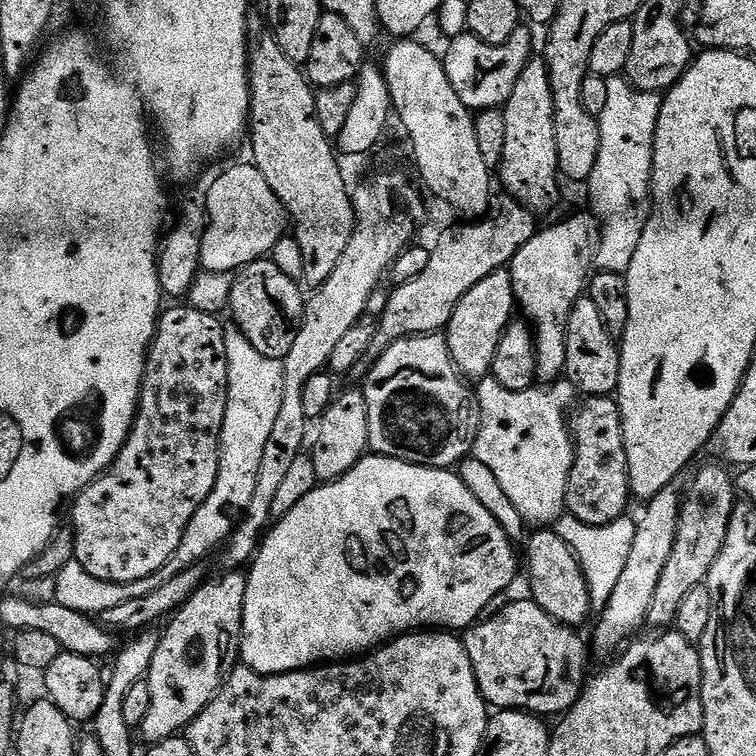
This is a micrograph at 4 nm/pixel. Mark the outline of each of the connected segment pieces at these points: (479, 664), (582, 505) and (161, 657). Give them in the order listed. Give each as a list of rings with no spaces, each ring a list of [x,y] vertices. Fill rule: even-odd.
[[[531,598],[516,600],[506,605],[501,612],[490,616],[473,623],[462,636],[464,649],[472,663],[485,704],[496,710],[527,710],[544,718],[549,718],[555,712],[567,713],[580,699],[586,684],[584,644],[576,633],[579,631],[567,624],[560,624],[550,614],[543,612]]]
[[[607,395],[588,396],[585,404],[580,409],[575,409],[576,417],[571,417],[570,432],[574,437],[574,455],[572,457],[572,469],[568,479],[566,490],[566,508],[576,520],[581,520],[584,526],[600,527],[606,523],[612,523],[619,516],[629,511],[628,504],[620,497],[620,492],[627,493],[628,463],[626,462],[626,446],[622,434],[622,422],[620,421],[620,406],[615,399]]]
[[[228,570],[220,575],[224,576],[201,584],[184,607],[176,609],[167,621],[168,629],[160,636],[146,677],[150,704],[144,721],[138,726],[139,735],[141,732],[148,742],[168,740],[183,733],[192,719],[216,697],[221,686],[225,668],[224,648],[220,643],[227,632],[239,633],[248,577],[240,570]]]

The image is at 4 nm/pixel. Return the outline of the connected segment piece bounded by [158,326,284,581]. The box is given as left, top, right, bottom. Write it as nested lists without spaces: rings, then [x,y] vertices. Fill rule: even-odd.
[[[235,326],[225,327],[224,341],[228,363],[228,401],[220,431],[218,478],[214,482],[214,490],[210,490],[194,518],[190,518],[178,550],[174,550],[167,565],[160,569],[158,576],[161,581],[169,580],[183,568],[193,567],[211,548],[219,549],[232,535],[238,517],[248,507],[250,498],[254,498],[258,470],[264,464],[264,451],[268,448],[270,434],[274,434],[274,422],[278,422],[278,414],[282,414],[284,368],[274,366],[274,361],[266,358],[266,354],[258,354],[258,350],[250,346]]]

